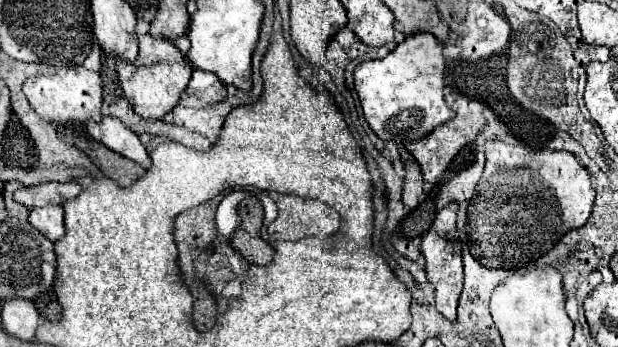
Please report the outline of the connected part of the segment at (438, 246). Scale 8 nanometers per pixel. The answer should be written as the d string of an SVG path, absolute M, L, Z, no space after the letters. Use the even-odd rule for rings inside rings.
M450 202L446 208L442 208L436 214L428 234L424 236L424 240L420 244L420 252L426 258L426 278L436 290L436 310L442 312L452 322L456 318L454 302L458 302L458 298L460 298L462 278L464 278L462 250L460 250L460 244L458 244L458 230L456 230L456 210L458 210L456 202Z

